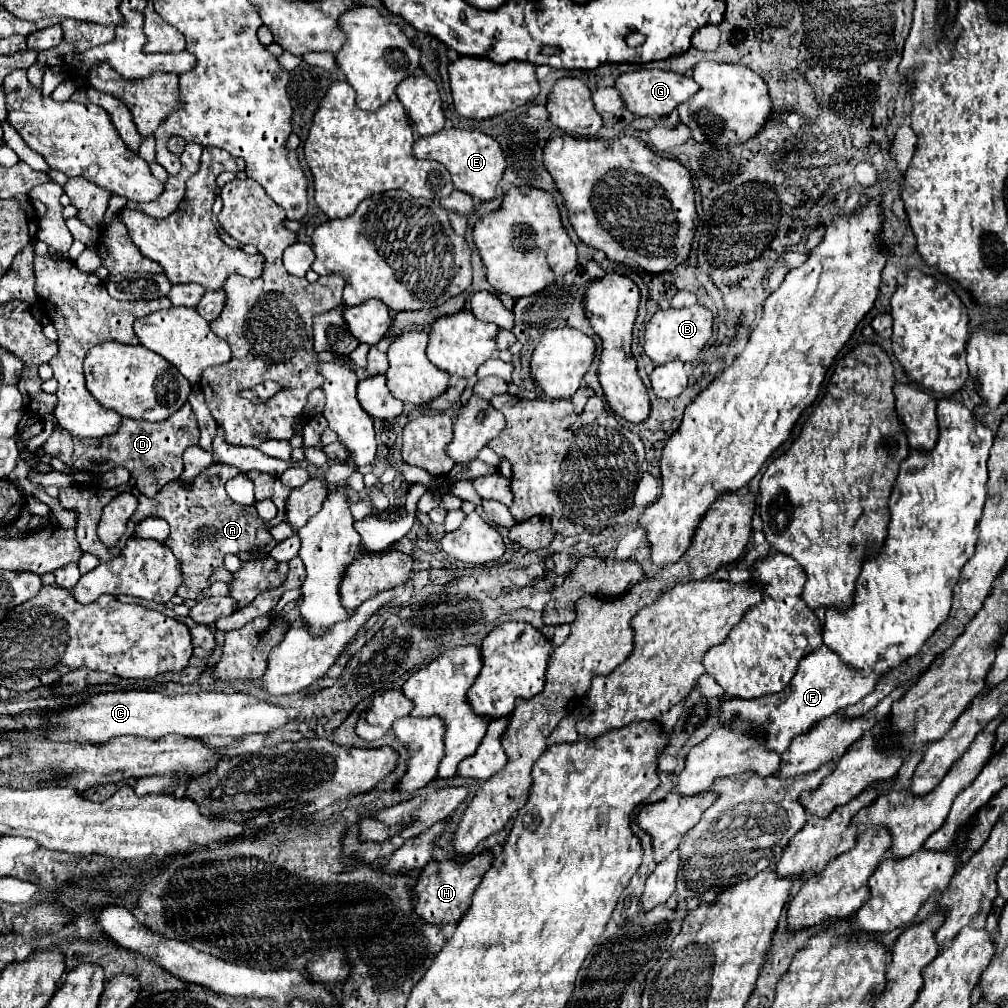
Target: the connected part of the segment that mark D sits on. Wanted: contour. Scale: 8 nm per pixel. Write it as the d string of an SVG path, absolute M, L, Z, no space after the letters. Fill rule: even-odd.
M186 403L170 419L160 421L160 423L124 419L122 429L116 435L108 435L106 439L74 437L66 429L60 429L58 425L54 425L52 435L44 443L44 449L48 455L62 459L66 465L84 473L92 473L92 475L104 475L106 471L114 467L126 467L134 479L138 475L152 475L152 485L160 489L166 483L180 477L184 469L182 453L190 445L198 445L198 437L200 437L198 421L194 417L194 411Z

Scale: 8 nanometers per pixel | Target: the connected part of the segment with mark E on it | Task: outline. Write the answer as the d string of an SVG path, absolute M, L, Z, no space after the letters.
M442 129L436 135L422 137L414 143L414 157L418 159L434 159L452 175L454 187L480 199L480 201L492 201L496 199L496 187L504 177L506 169L506 155L502 153L502 147L496 139L480 133L480 131L466 131L466 129Z

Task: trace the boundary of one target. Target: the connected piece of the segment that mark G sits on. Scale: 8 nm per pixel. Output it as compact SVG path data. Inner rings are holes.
M642 69L642 71L632 71L632 73L620 75L616 79L616 89L620 91L620 95L626 103L626 109L632 111L634 115L664 117L664 115L672 113L688 97L692 97L700 87L688 75L680 75L674 71L660 71L660 69Z

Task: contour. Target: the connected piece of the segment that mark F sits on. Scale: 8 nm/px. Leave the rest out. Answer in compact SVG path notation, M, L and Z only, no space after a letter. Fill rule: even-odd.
M822 645L818 651L806 655L800 661L798 673L794 675L794 679L790 681L790 685L784 689L782 695L774 693L758 699L724 697L720 701L718 719L728 729L754 733L754 737L764 739L766 749L774 753L784 753L796 735L808 733L822 719L840 713L848 705L854 705L870 691L874 691L878 679L880 677L874 673L864 677L862 673L854 673L852 669L846 669L846 665L840 663L838 655Z

